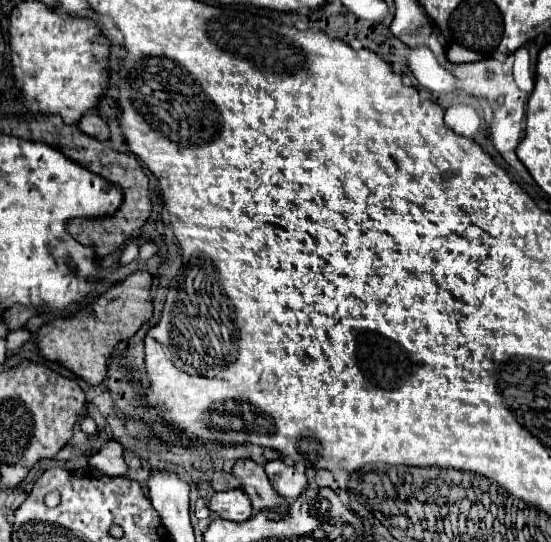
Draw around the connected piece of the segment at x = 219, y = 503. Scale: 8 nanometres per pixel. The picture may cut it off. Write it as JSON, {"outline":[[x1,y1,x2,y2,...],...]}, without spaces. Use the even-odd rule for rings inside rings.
{"outline":[[228,489,222,493,214,493,210,503,210,511,228,521,246,521,252,517,252,505,248,495,242,489]]}

